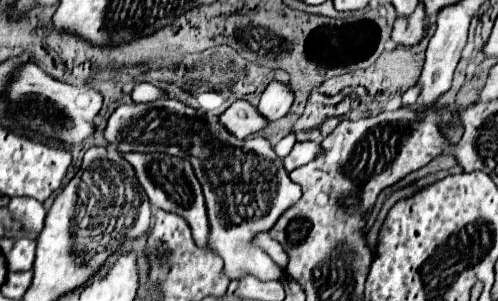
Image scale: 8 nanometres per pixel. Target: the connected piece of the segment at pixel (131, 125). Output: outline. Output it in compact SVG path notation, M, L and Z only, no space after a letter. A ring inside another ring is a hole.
M178 99L120 105L108 119L106 139L116 145L118 151L186 157L204 189L210 217L210 247L224 259L224 275L228 275L228 279L240 279L252 273L262 281L282 277L284 271L262 249L250 247L250 239L258 231L268 231L278 217L302 197L302 189L288 177L282 159L274 153L268 139L236 139L220 127L218 119L208 121L206 115Z

